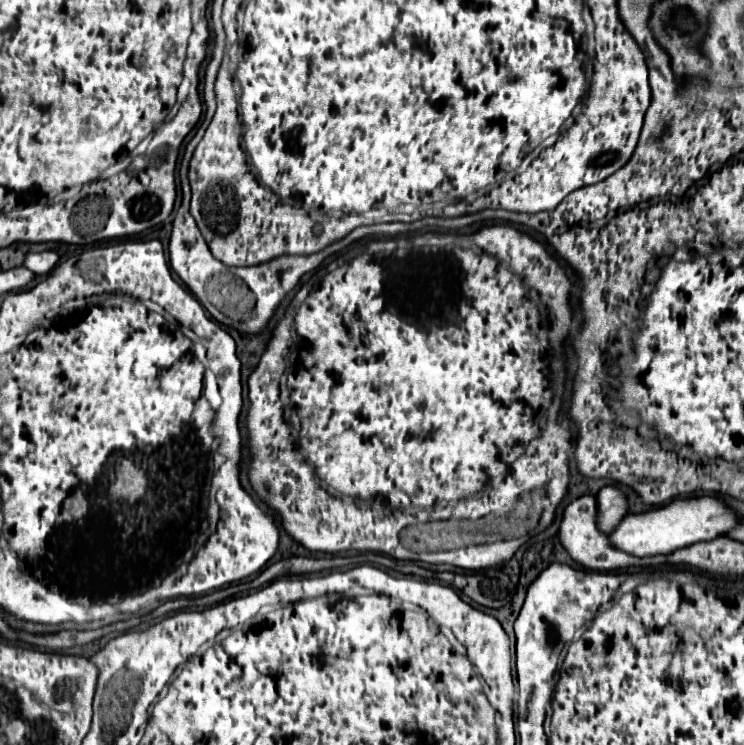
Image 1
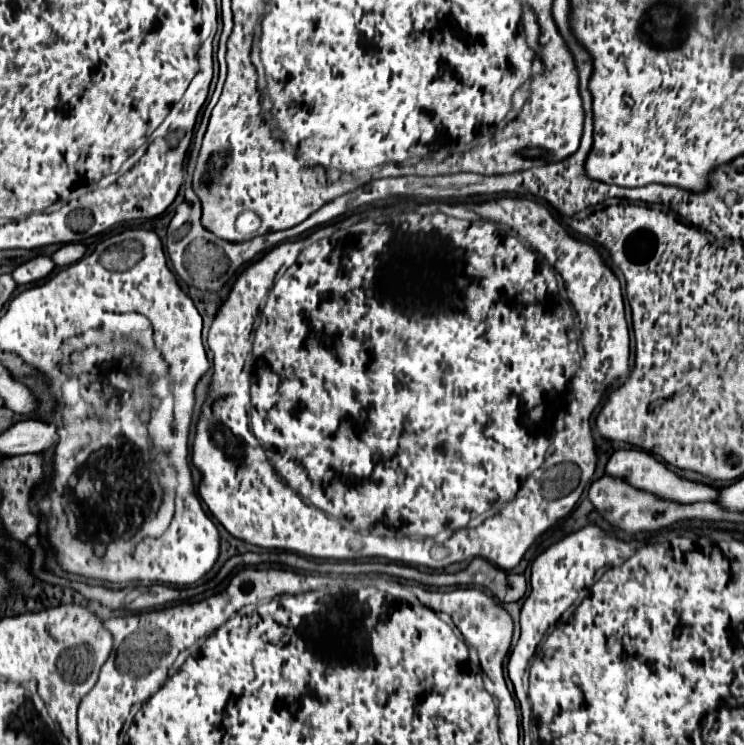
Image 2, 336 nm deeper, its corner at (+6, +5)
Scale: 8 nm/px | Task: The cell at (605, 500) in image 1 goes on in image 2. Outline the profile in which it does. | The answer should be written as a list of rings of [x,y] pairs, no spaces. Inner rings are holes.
[[[618,449],[608,465],[606,465],[606,473],[614,475],[614,477],[624,477],[630,485],[650,491],[662,499],[670,499],[670,501],[678,501],[678,503],[696,503],[696,501],[712,501],[718,499],[718,487],[710,487],[704,483],[696,483],[696,481],[688,481],[678,477],[674,471],[670,471],[664,463],[660,463],[658,459],[654,459],[654,455],[640,451],[640,449]]]

